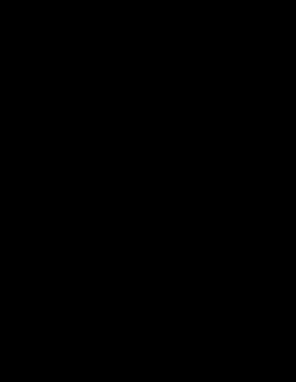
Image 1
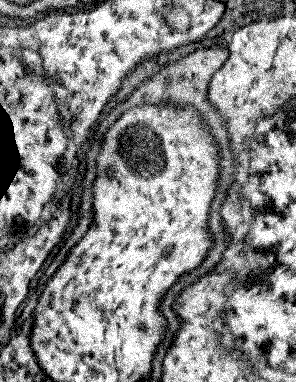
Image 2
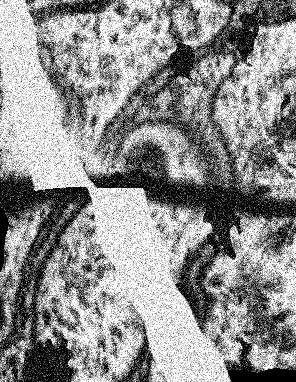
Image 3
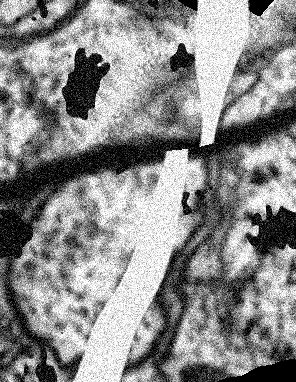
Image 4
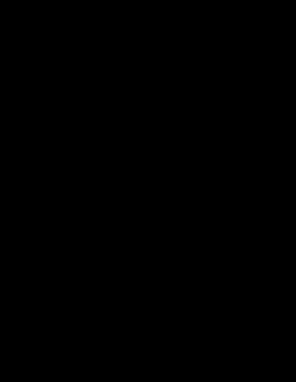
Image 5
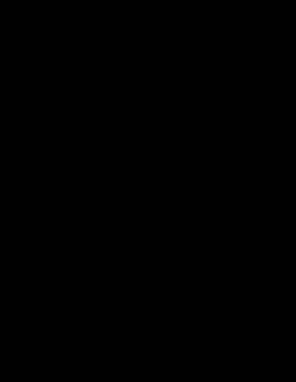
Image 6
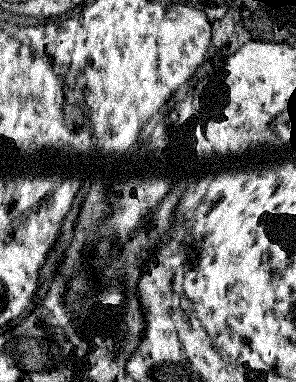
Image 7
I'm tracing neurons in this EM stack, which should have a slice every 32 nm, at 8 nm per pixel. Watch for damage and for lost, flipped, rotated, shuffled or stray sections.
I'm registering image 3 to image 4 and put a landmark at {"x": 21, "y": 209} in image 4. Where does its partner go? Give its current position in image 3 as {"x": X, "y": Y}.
{"x": 50, "y": 234}

